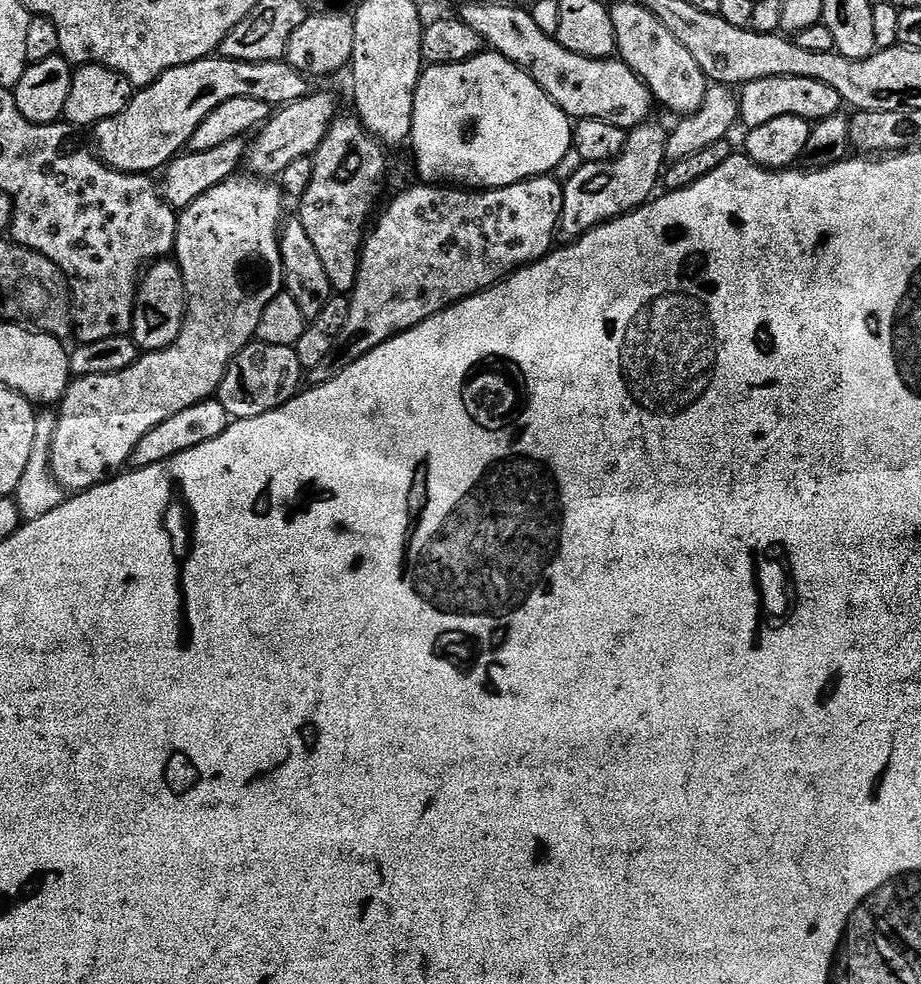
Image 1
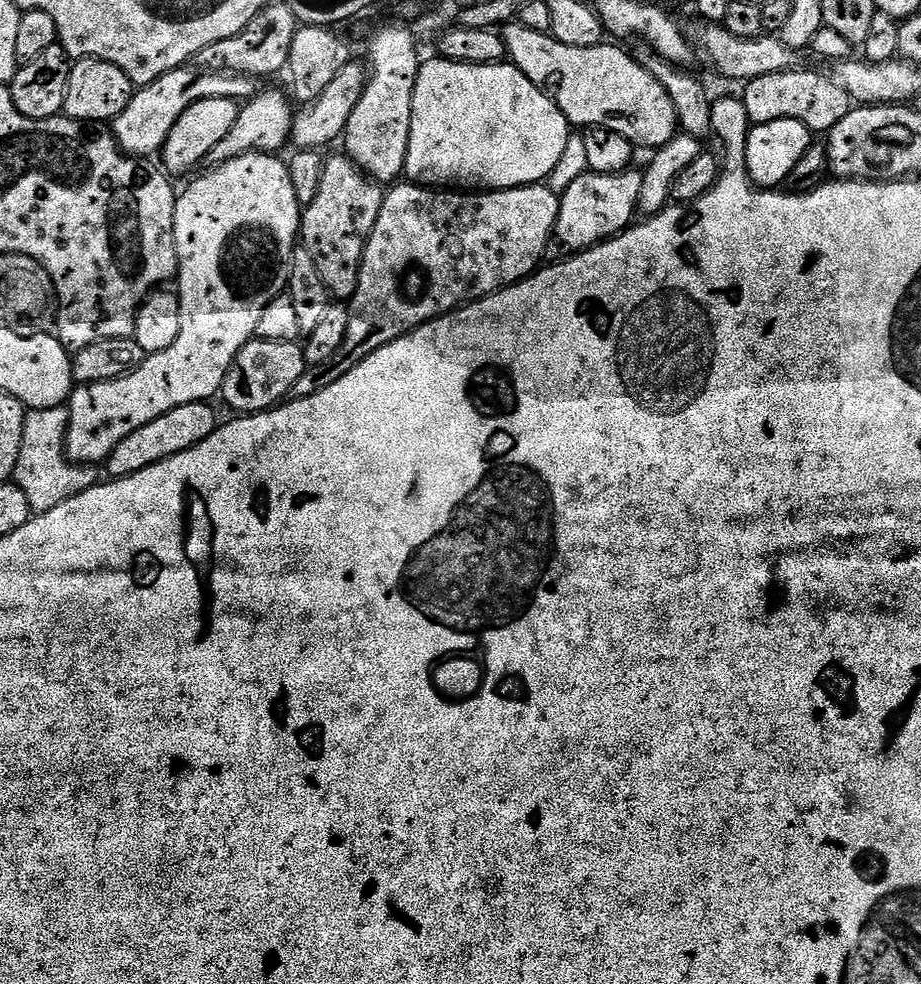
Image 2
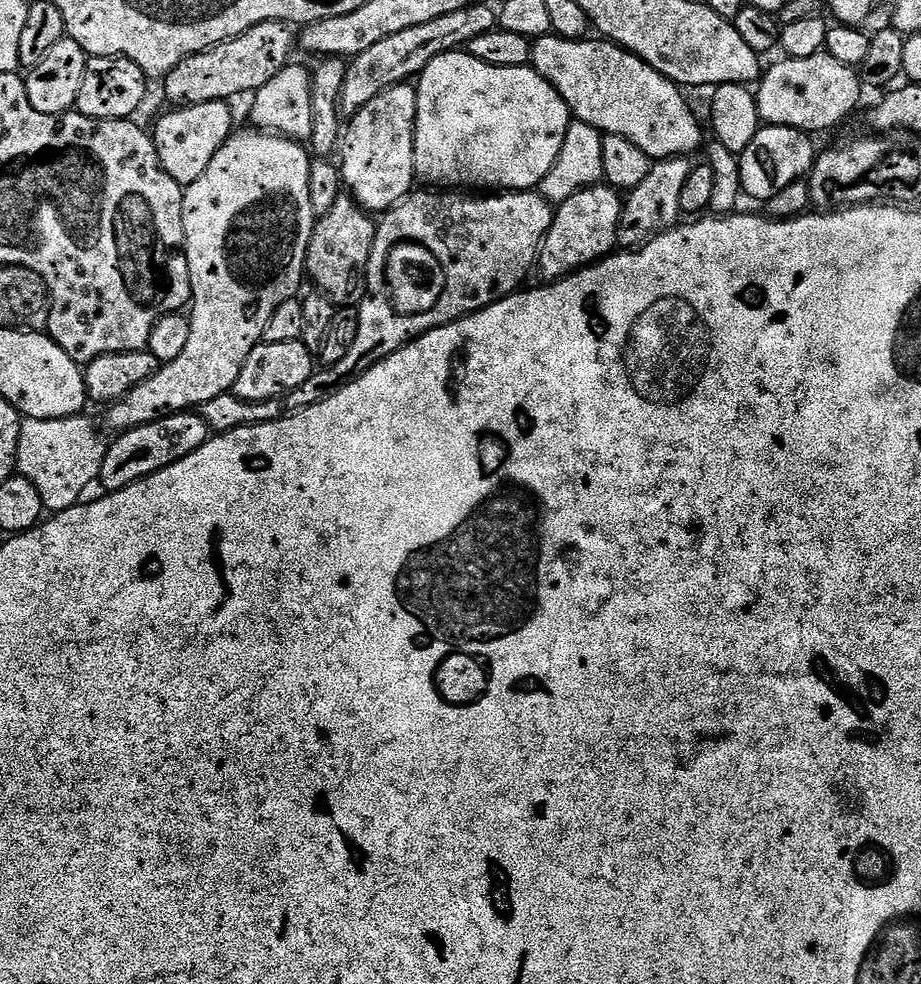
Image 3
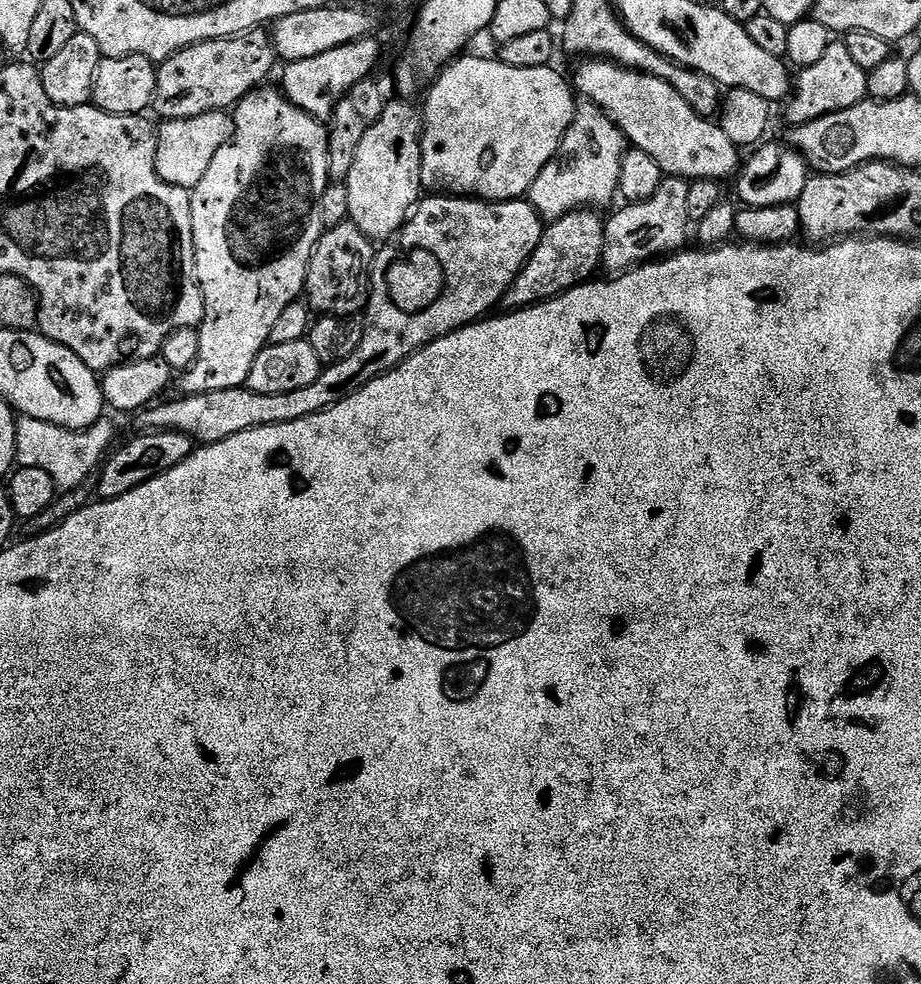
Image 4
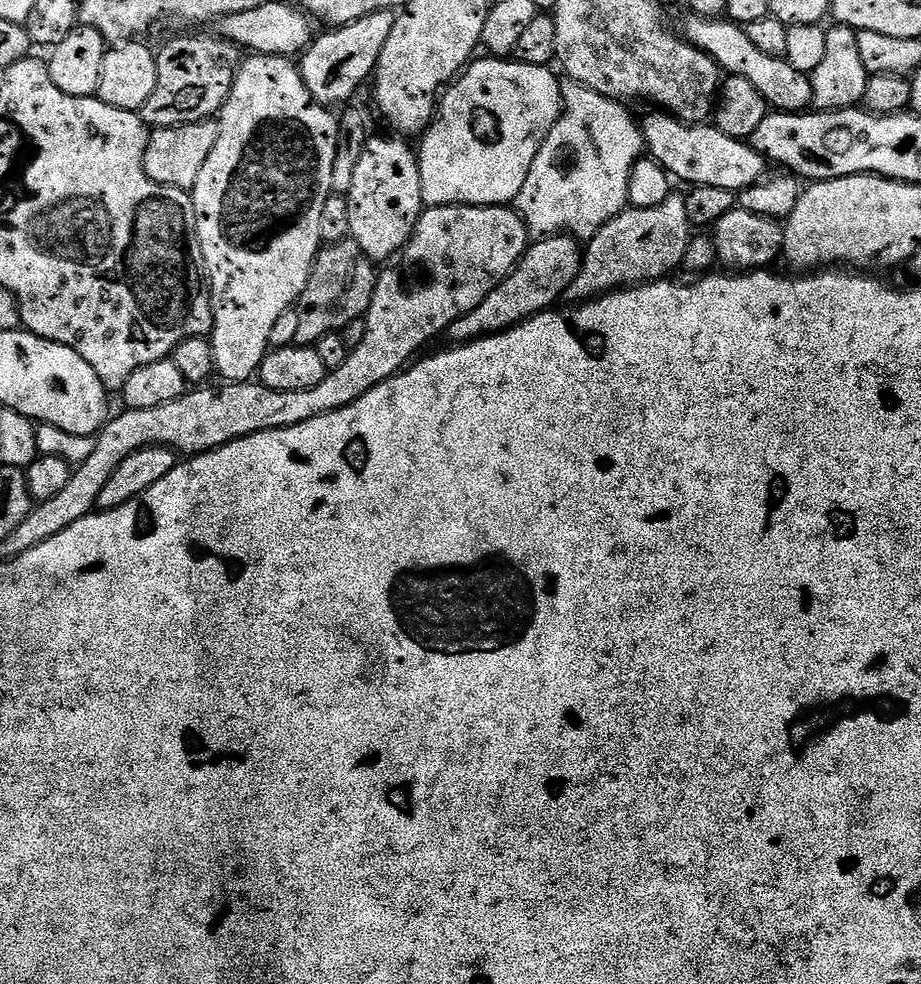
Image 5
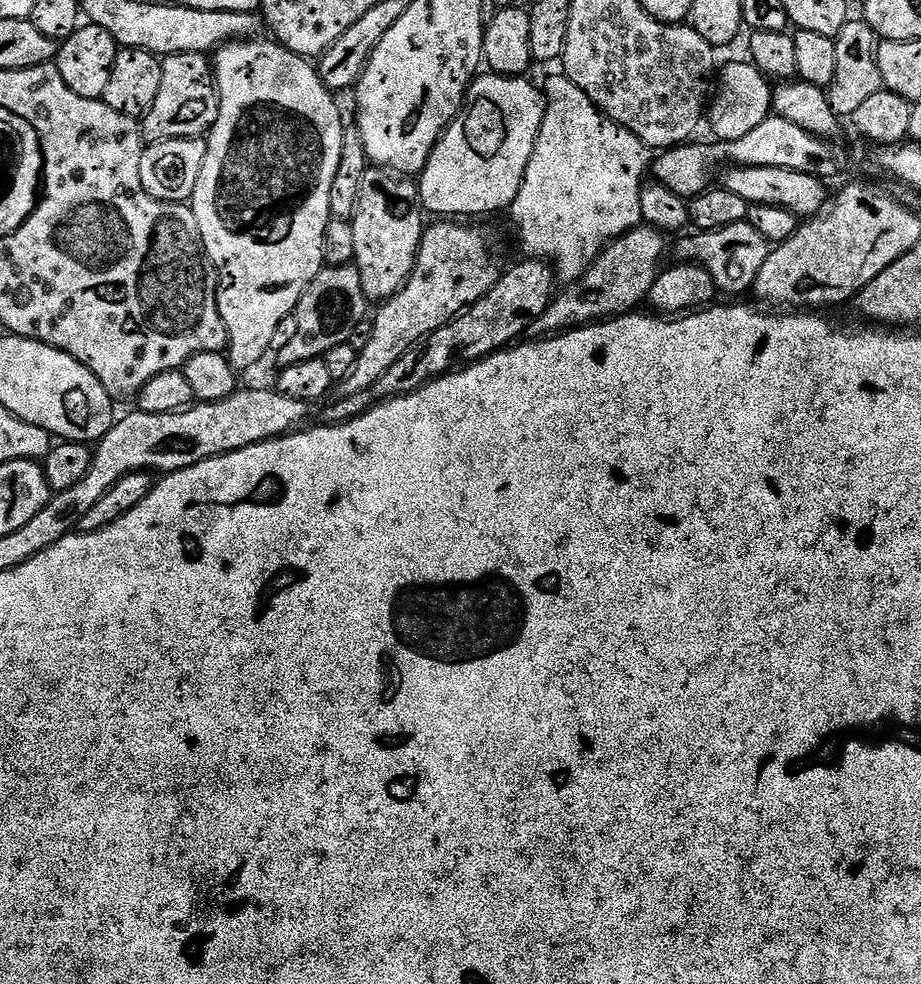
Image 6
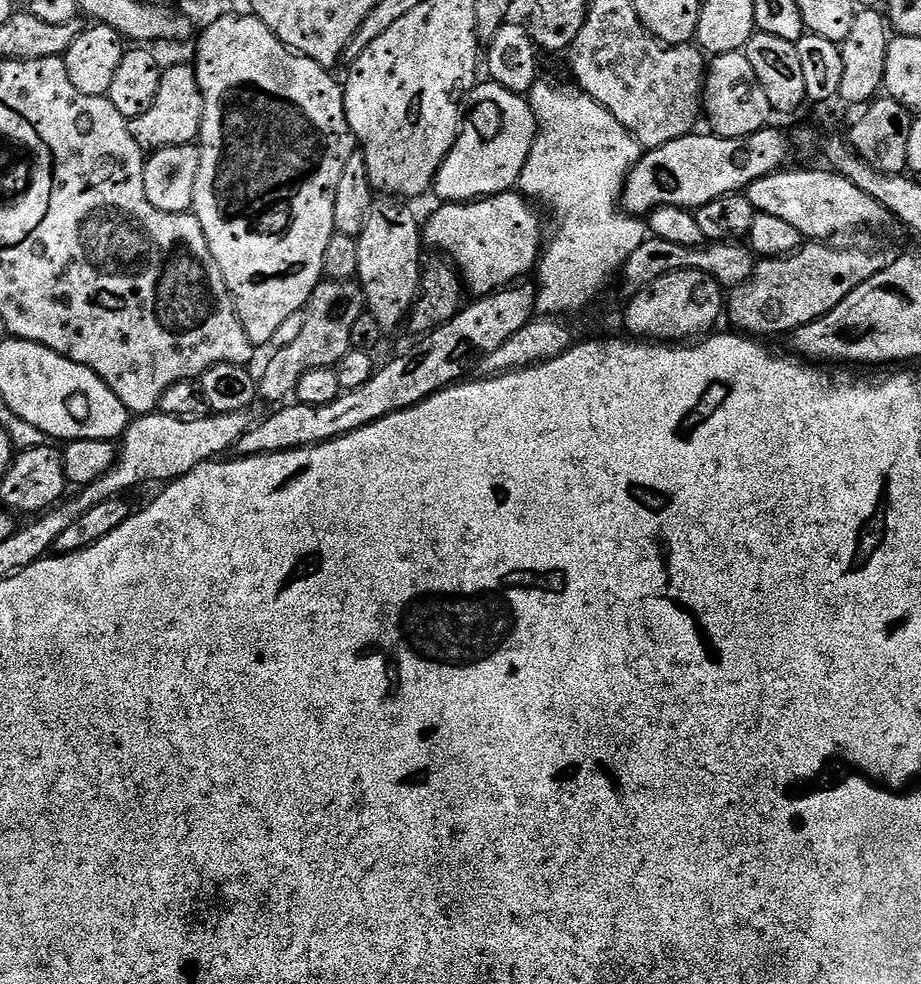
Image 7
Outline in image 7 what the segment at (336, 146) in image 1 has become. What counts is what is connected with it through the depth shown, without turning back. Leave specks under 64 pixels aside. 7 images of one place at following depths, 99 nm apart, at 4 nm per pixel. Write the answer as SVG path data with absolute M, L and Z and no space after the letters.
M321 279L303 311L304 321L298 338L294 338L290 346L275 349L271 353L273 356L264 364L264 373L259 373L259 399L269 400L272 406L279 405L295 393L302 374L310 374L310 370L335 368L336 363L352 348L350 330L354 330L354 322L358 322L364 311L364 291L356 280Z

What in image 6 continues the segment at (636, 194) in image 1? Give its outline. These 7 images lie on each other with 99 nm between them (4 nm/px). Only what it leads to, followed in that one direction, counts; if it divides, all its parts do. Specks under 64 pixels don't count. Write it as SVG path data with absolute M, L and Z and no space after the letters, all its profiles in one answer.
M531 258L521 259L521 264L516 264L512 269L505 271L499 278L498 282L478 302L474 302L464 312L460 313L446 326L434 330L426 339L415 344L386 374L382 374L380 381L371 388L371 390L362 390L362 394L350 394L349 396L340 396L324 412L322 418L324 424L345 424L348 420L358 418L363 412L369 412L372 405L377 402L393 400L396 396L405 396L411 392L417 392L423 384L428 384L431 380L437 380L439 376L447 376L448 373L457 371L467 365L477 364L480 360L485 360L487 356L492 356L495 352L501 351L509 346L515 345L521 339L523 332L527 333L531 329L532 323L550 306L550 302L557 295L558 277L551 264L543 260L533 260Z

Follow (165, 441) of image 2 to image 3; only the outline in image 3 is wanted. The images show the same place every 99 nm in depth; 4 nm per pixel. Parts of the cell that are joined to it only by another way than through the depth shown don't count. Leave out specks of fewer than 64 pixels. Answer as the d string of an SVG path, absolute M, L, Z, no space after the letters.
M189 410L161 416L159 420L121 432L115 438L117 440L113 439L106 450L98 481L105 493L120 492L126 486L145 480L147 476L153 476L174 462L194 454L194 450L210 439L210 429L199 411Z

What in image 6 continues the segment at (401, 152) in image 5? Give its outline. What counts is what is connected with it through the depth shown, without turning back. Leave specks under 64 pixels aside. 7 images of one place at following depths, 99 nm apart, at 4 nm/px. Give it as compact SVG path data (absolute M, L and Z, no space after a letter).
M369 167L367 174L362 177L360 201L356 207L356 215L352 217L351 222L356 255L354 263L360 272L364 293L368 295L369 301L386 301L406 286L416 265L420 243L424 237L426 216L422 211L417 181L411 175L393 172L391 168Z

